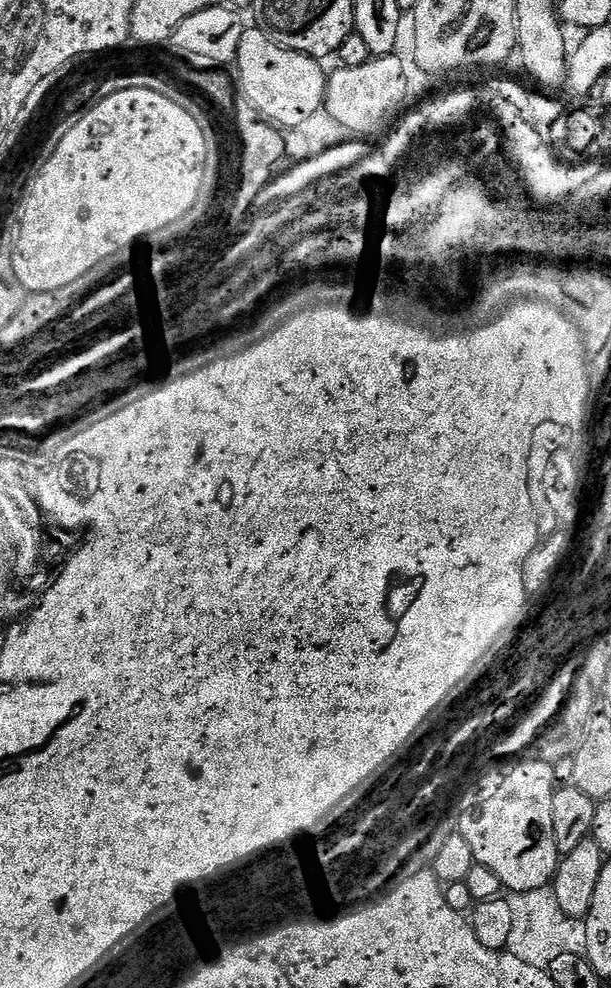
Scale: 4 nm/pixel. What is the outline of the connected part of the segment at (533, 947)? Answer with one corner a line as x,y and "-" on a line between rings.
539,888
511,893
507,899
510,906
512,926
505,951
532,966
549,969
555,958
563,954
583,955
586,948
586,926
584,920
570,918
563,913
557,895
552,888

